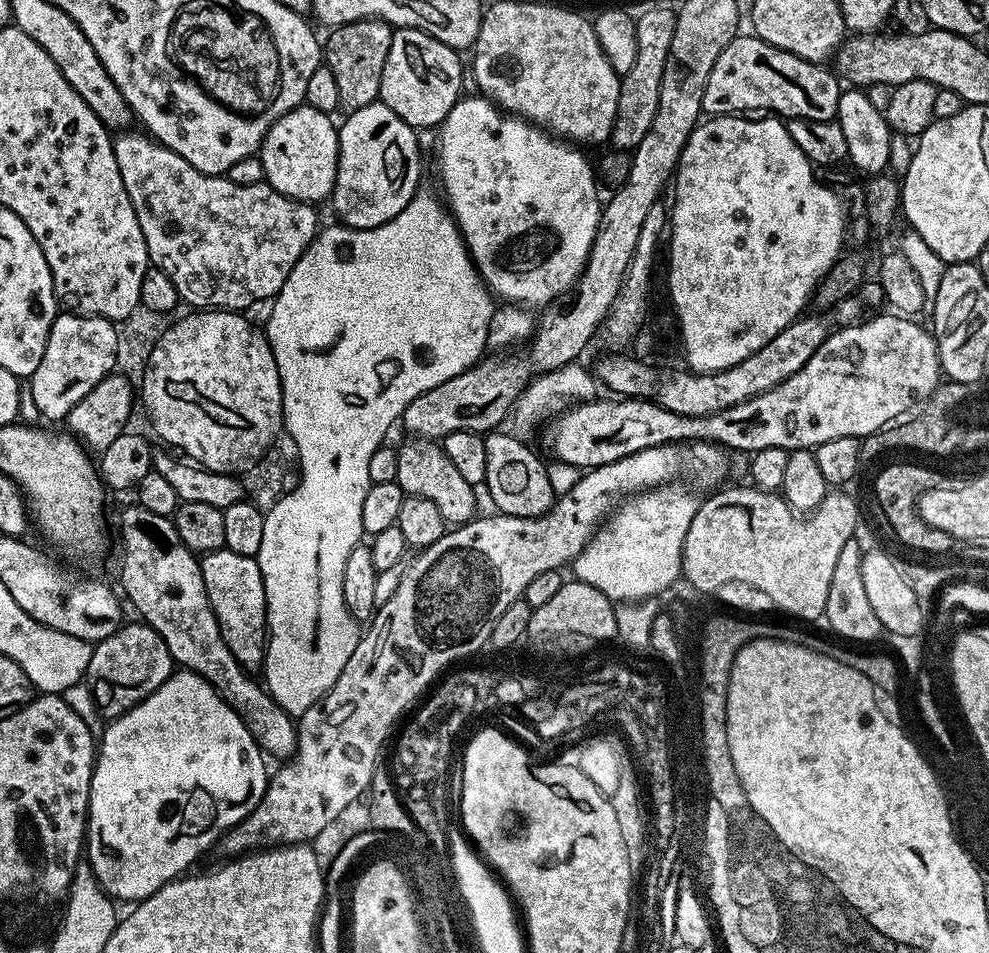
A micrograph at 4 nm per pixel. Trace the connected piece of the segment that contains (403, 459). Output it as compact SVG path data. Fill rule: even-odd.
M412 438L409 441L409 444L396 448L398 454L396 485L405 496L430 498L430 502L438 506L438 514L442 514L445 525L459 526L468 523L477 515L477 489L470 482L466 482L462 474L458 474L457 468L450 463L450 458L446 458L444 449L439 443L419 438Z

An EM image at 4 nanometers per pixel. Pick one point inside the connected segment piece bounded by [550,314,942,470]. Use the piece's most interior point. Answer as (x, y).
(862, 377)

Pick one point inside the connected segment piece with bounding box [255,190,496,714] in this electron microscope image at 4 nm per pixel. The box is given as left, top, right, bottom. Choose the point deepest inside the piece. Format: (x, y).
(369, 318)

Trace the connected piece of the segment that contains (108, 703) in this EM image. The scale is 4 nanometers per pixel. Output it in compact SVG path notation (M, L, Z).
M125 623L117 632L99 641L92 650L86 685L92 691L97 706L108 718L118 717L135 704L140 704L147 696L154 694L162 682L171 678L174 671L174 661L170 650L166 650L166 642L162 642L162 638L148 624L135 623Z

